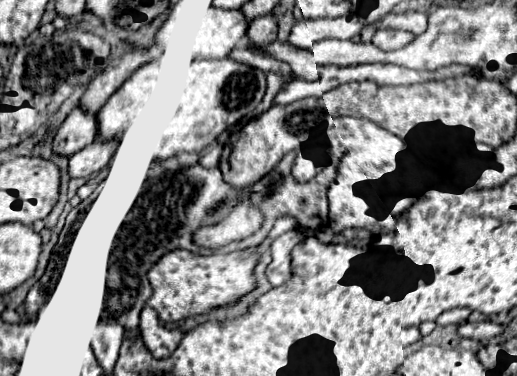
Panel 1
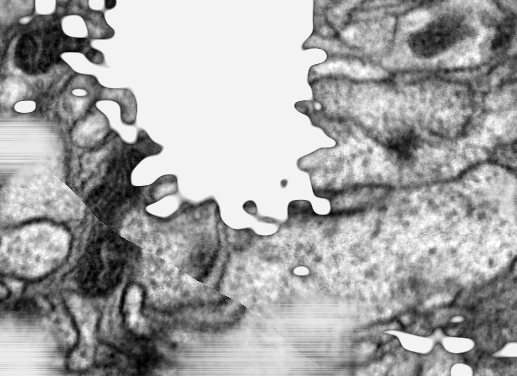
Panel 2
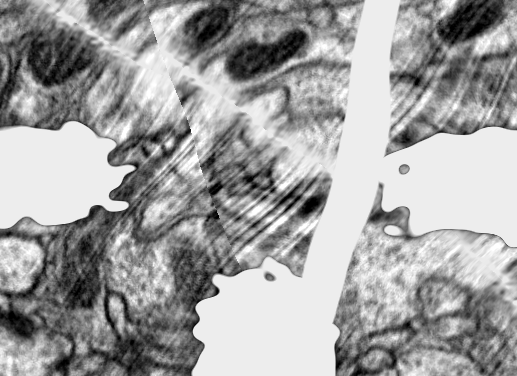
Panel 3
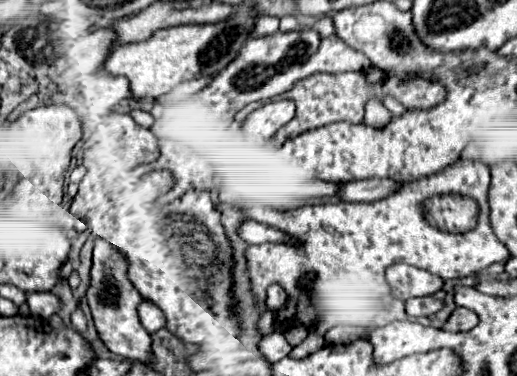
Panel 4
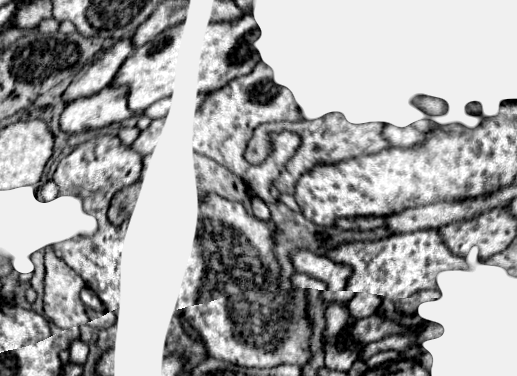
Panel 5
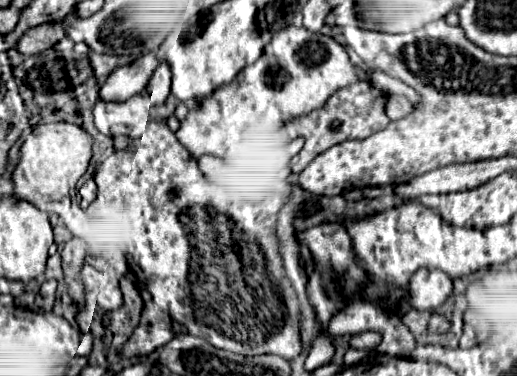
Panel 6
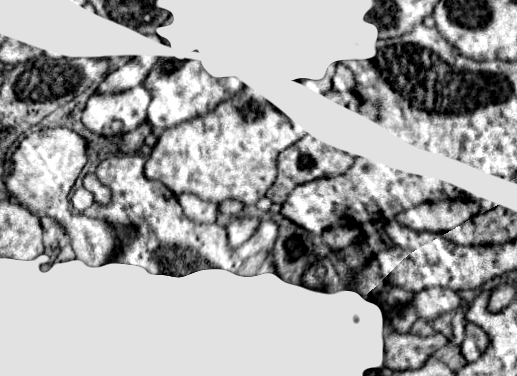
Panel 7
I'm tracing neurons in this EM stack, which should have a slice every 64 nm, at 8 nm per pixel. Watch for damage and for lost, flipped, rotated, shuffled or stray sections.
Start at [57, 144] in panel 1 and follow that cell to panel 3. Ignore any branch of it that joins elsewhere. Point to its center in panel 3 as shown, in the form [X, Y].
[104, 95]

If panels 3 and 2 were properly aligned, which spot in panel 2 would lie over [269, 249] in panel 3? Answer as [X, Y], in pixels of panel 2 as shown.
[274, 260]

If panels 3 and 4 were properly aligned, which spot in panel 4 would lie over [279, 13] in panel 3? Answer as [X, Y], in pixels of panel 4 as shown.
[283, 29]

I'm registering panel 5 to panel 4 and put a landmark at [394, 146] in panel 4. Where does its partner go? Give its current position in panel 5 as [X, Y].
[438, 174]

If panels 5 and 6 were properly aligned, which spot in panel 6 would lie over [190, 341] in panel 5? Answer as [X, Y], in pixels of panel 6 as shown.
[162, 318]

